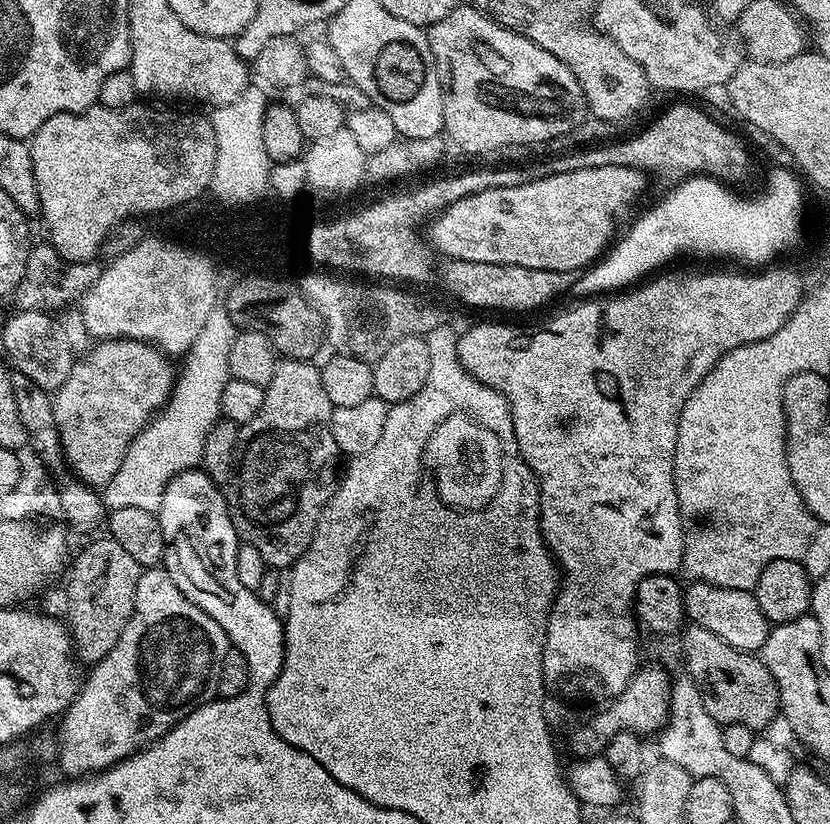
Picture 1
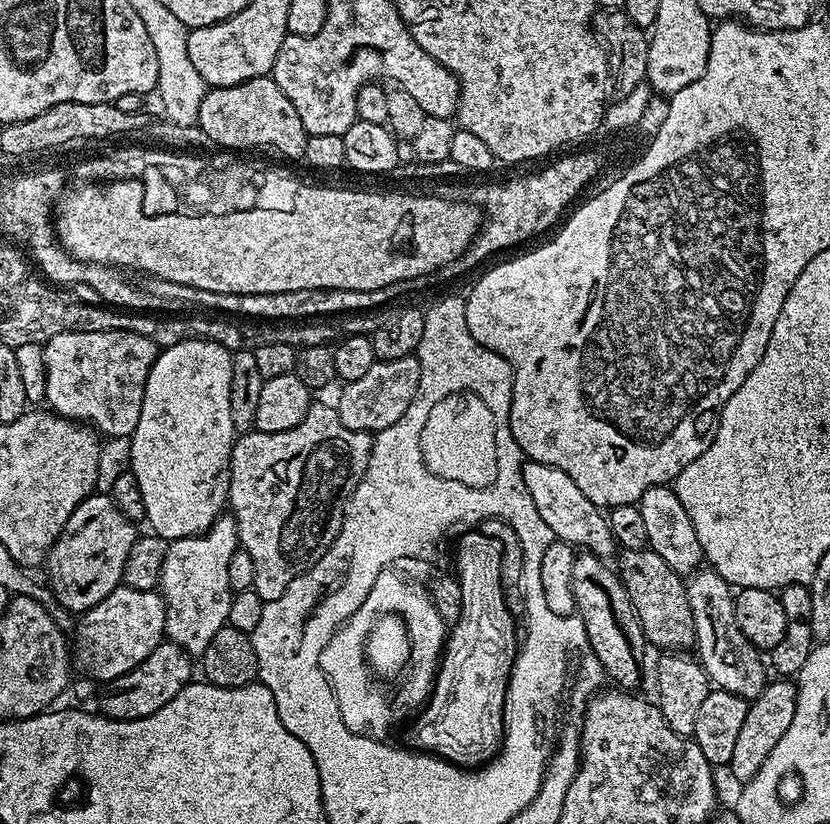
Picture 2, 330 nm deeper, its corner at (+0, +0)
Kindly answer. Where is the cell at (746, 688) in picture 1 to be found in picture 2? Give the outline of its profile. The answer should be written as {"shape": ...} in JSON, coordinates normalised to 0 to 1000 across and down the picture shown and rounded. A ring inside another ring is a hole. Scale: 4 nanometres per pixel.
{"shape":[[[753,665],[746,671],[745,698],[766,742],[777,778],[806,792],[833,788],[839,779],[836,745],[829,729],[825,700],[818,699],[784,665]]]}

